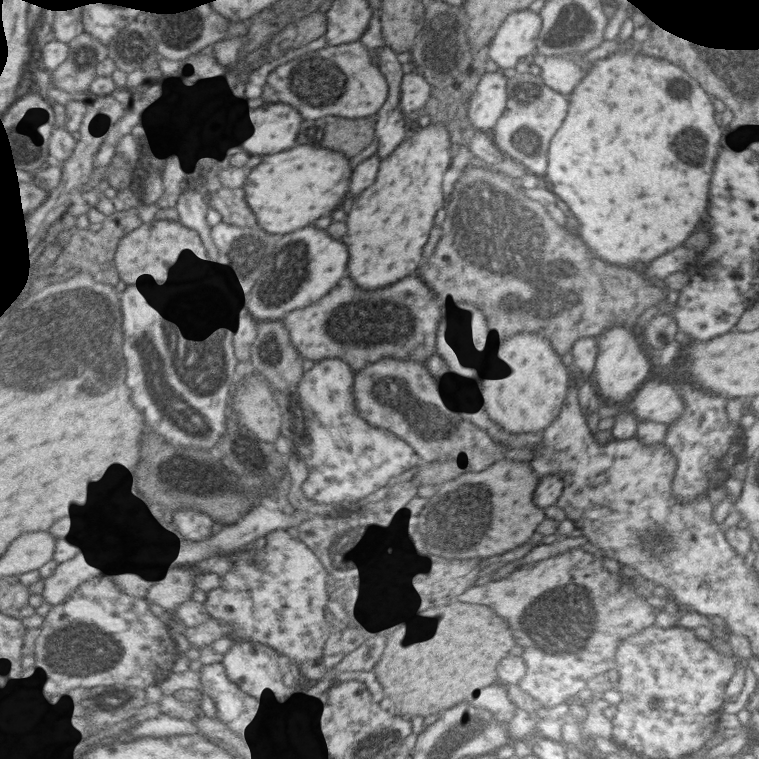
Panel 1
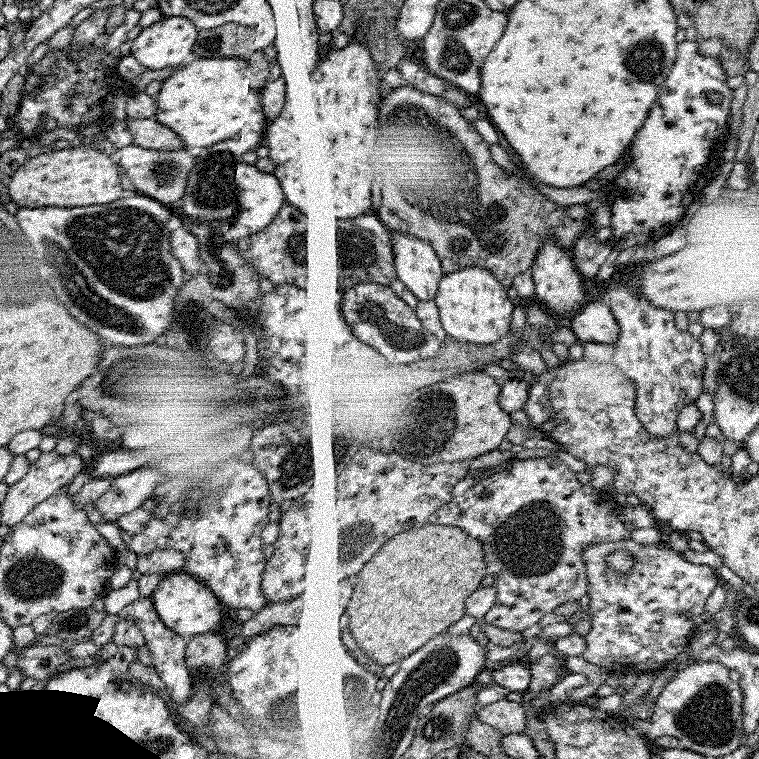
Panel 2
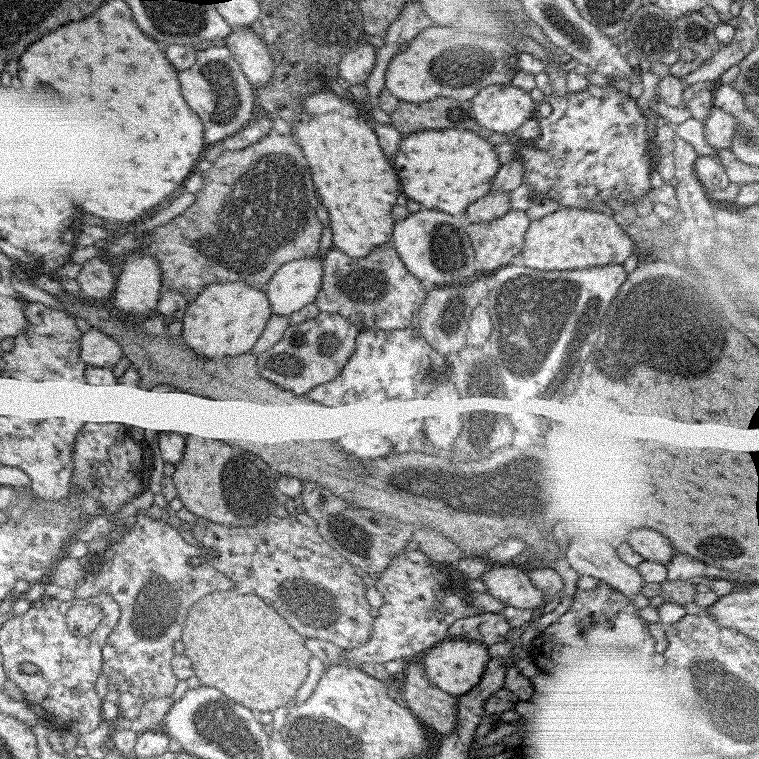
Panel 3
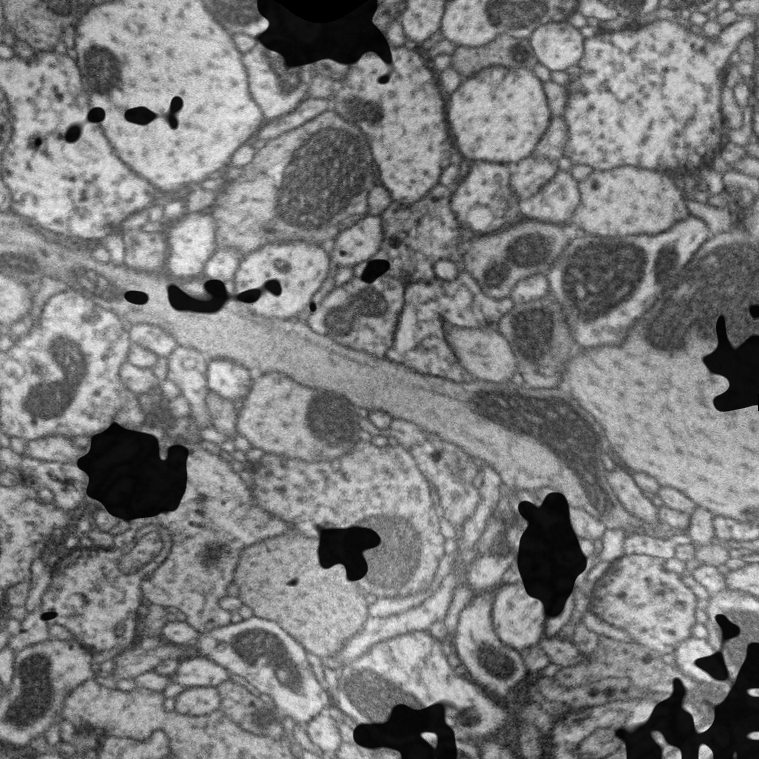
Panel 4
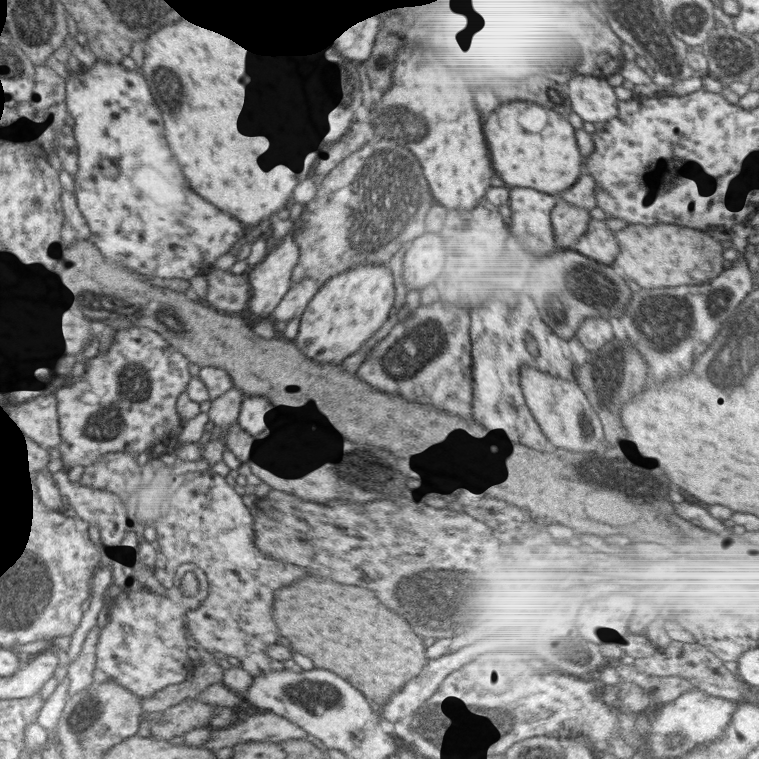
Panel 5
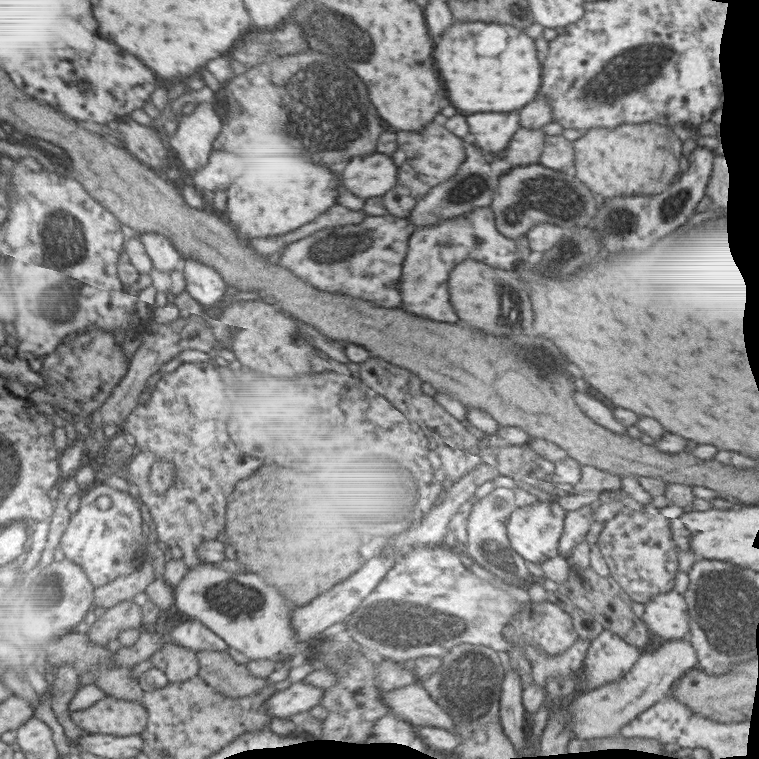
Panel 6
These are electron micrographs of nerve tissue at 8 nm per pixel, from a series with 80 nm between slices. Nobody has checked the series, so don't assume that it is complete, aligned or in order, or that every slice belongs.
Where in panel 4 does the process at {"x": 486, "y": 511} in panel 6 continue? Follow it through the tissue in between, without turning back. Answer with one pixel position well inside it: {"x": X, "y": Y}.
{"x": 498, "y": 670}

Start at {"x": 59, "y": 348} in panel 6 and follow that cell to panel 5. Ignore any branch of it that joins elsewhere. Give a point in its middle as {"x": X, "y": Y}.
{"x": 122, "y": 474}

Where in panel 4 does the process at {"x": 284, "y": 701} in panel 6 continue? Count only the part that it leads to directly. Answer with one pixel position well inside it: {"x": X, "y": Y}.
{"x": 323, "y": 734}

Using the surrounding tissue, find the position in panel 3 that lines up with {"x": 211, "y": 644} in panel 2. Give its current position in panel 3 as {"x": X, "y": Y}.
{"x": 418, "y": 699}

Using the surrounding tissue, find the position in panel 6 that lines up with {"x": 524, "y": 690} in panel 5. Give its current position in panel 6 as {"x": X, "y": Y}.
{"x": 466, "y": 595}

